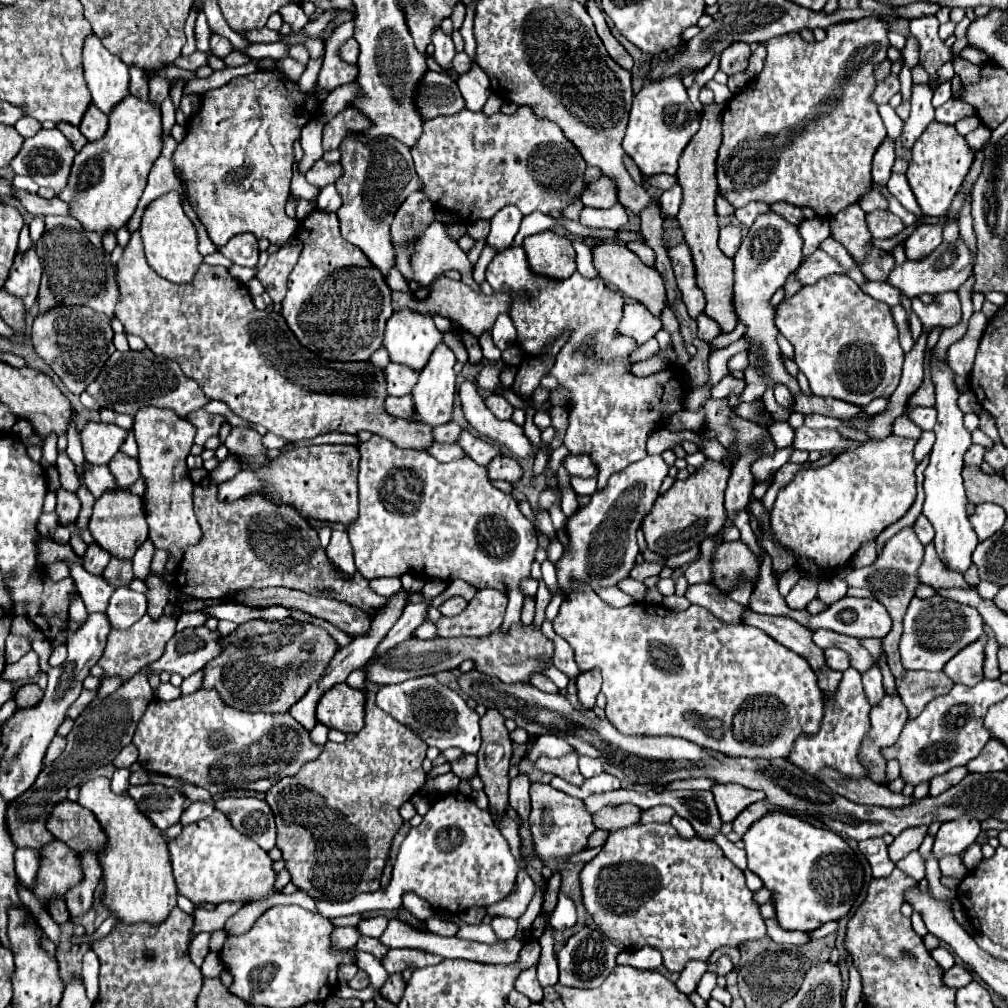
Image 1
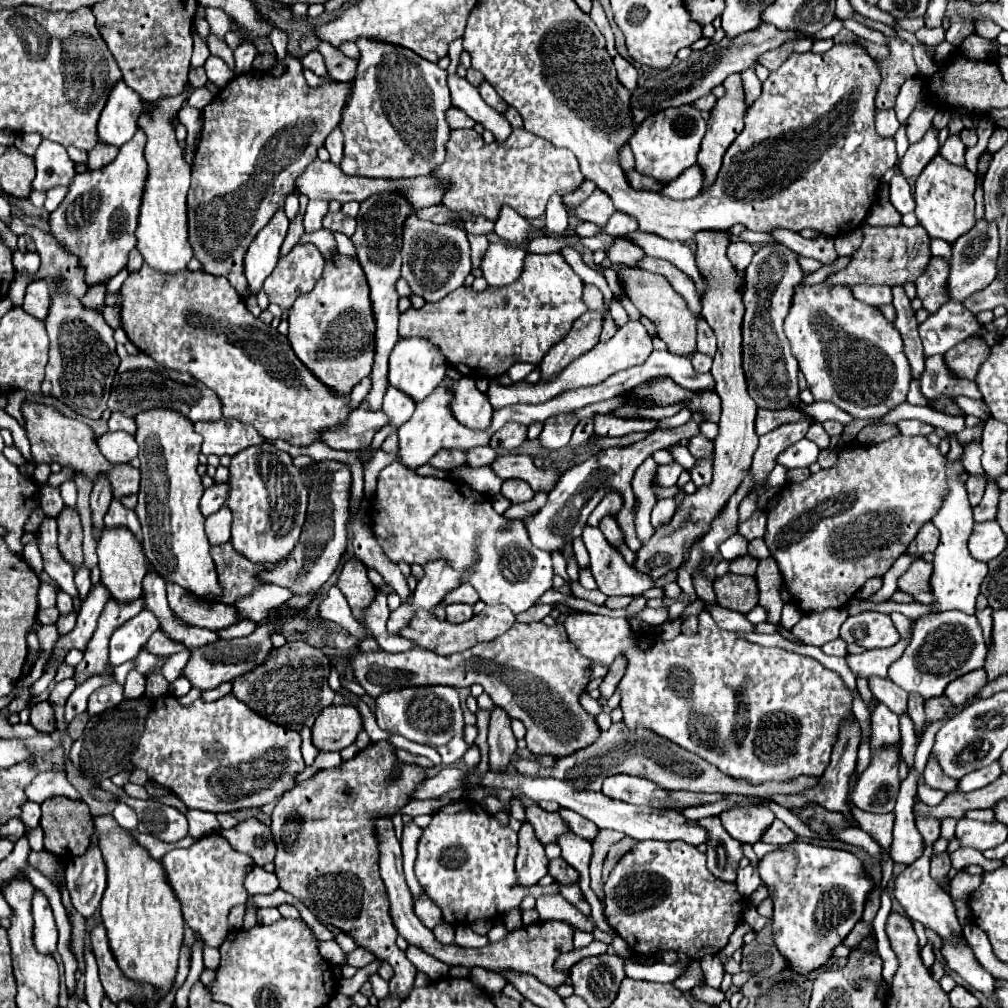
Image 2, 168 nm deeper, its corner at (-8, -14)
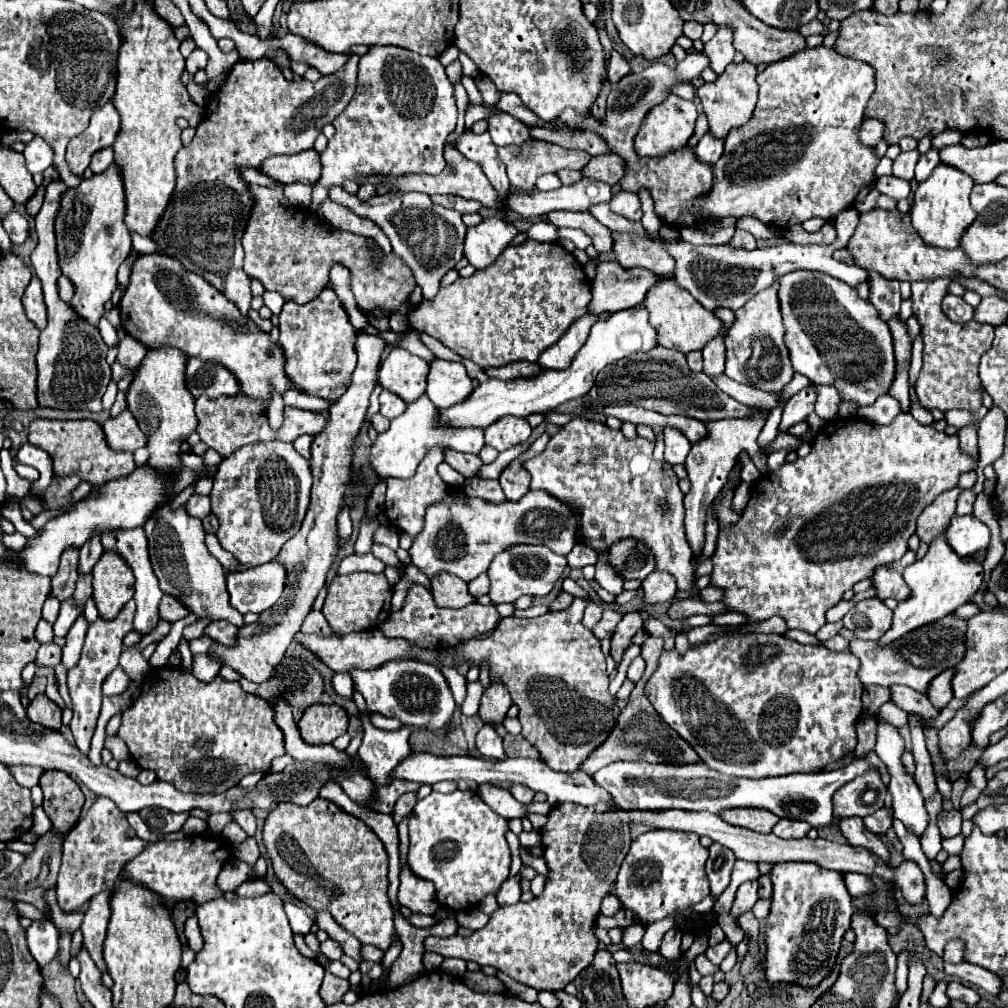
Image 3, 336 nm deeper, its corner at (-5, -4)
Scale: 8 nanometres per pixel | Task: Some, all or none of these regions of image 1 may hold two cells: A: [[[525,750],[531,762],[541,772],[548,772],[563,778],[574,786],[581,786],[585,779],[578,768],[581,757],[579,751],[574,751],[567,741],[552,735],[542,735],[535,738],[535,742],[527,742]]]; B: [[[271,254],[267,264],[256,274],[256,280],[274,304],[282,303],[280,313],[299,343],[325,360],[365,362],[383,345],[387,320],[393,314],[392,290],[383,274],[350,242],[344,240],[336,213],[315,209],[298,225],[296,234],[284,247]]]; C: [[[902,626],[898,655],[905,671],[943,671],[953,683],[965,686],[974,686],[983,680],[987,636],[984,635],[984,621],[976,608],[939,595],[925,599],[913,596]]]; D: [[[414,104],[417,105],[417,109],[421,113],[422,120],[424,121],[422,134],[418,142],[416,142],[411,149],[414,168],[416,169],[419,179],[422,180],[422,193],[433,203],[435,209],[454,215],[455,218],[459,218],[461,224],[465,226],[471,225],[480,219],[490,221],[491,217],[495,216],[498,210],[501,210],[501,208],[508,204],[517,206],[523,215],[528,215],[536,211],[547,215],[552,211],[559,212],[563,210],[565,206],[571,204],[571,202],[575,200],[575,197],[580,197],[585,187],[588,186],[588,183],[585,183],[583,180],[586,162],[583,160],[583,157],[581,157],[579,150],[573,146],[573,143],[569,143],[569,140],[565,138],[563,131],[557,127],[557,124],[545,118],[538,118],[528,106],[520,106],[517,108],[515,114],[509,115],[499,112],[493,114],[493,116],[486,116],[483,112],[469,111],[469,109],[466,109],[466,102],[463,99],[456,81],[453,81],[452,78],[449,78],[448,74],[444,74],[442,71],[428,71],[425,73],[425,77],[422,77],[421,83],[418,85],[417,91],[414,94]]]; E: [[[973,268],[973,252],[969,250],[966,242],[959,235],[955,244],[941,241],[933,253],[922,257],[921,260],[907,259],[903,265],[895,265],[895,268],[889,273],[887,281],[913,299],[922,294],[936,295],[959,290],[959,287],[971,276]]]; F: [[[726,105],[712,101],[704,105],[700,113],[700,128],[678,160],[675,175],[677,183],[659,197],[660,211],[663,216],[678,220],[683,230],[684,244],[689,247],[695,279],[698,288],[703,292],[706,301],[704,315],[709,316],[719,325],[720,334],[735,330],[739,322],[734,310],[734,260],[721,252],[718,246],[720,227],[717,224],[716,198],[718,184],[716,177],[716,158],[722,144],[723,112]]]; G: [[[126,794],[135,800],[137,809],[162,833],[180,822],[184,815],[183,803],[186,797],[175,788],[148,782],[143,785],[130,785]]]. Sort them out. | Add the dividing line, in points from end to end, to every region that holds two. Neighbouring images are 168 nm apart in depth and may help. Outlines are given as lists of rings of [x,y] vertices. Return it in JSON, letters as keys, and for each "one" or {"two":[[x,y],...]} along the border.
{"A":{"two":[[572,750],[561,757],[555,758],[541,755],[535,762]]},"B":{"two":[[296,232],[297,237],[301,241],[300,254],[288,276],[287,289],[282,302]]},"C":{"two":[[983,635],[963,647],[942,670]]},"D":{"two":[[465,109],[450,115],[437,115],[424,121]]},"E":"one","F":{"two":[[677,181],[681,189],[681,199],[676,216]]},"G":"one"}

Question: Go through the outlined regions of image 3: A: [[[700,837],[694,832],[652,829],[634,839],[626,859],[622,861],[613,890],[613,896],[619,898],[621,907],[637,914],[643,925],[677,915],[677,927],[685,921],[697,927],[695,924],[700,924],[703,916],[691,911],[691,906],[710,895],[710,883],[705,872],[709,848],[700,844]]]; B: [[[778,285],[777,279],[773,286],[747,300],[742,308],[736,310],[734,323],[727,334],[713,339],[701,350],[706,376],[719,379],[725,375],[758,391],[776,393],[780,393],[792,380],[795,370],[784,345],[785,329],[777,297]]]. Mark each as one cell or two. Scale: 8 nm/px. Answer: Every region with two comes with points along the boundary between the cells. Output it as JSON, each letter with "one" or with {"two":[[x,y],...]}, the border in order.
{"A":"one","B":{"two":[[723,335],[724,355],[725,374]]}}

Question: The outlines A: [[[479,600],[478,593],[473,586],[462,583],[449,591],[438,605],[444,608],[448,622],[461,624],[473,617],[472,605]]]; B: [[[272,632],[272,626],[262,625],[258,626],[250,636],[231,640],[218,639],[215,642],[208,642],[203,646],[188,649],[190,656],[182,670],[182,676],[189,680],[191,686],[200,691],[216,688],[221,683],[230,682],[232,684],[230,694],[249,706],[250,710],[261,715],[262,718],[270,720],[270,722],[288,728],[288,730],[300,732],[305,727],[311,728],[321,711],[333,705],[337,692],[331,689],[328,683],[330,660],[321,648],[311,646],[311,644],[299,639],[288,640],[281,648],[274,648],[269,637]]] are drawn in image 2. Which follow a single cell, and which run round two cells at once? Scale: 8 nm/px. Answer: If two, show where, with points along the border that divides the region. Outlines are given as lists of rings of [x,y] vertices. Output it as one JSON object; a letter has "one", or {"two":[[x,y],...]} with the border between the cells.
{"A":{"two":[[471,605],[459,602],[452,603],[444,608]]},"B":{"two":[[273,647],[261,663],[244,673],[237,674],[229,681]]}}

